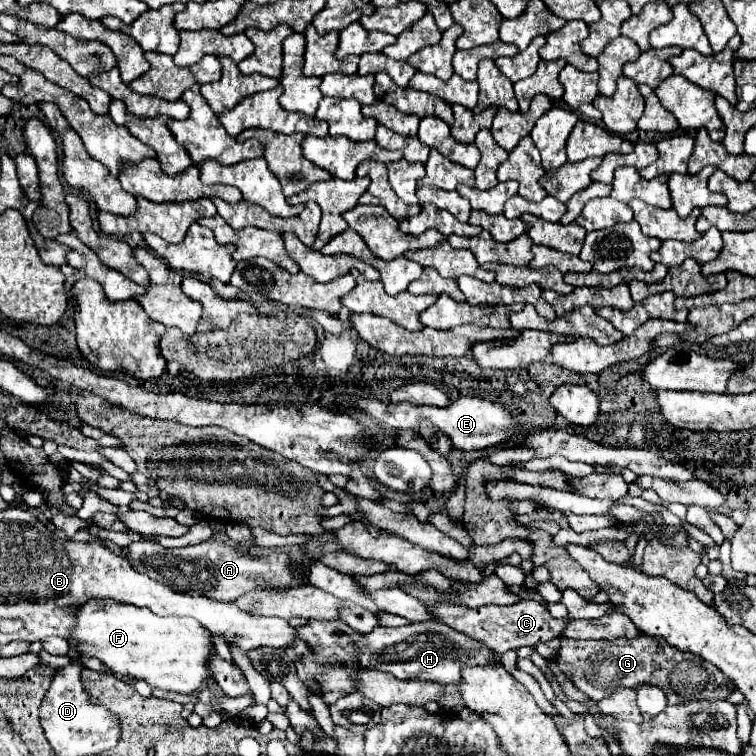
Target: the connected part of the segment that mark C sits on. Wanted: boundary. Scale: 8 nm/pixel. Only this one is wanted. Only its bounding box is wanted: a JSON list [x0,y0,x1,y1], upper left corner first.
[424,600,570,654]

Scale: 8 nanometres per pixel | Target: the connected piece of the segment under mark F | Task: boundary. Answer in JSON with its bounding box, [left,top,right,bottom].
[68,600,214,694]

